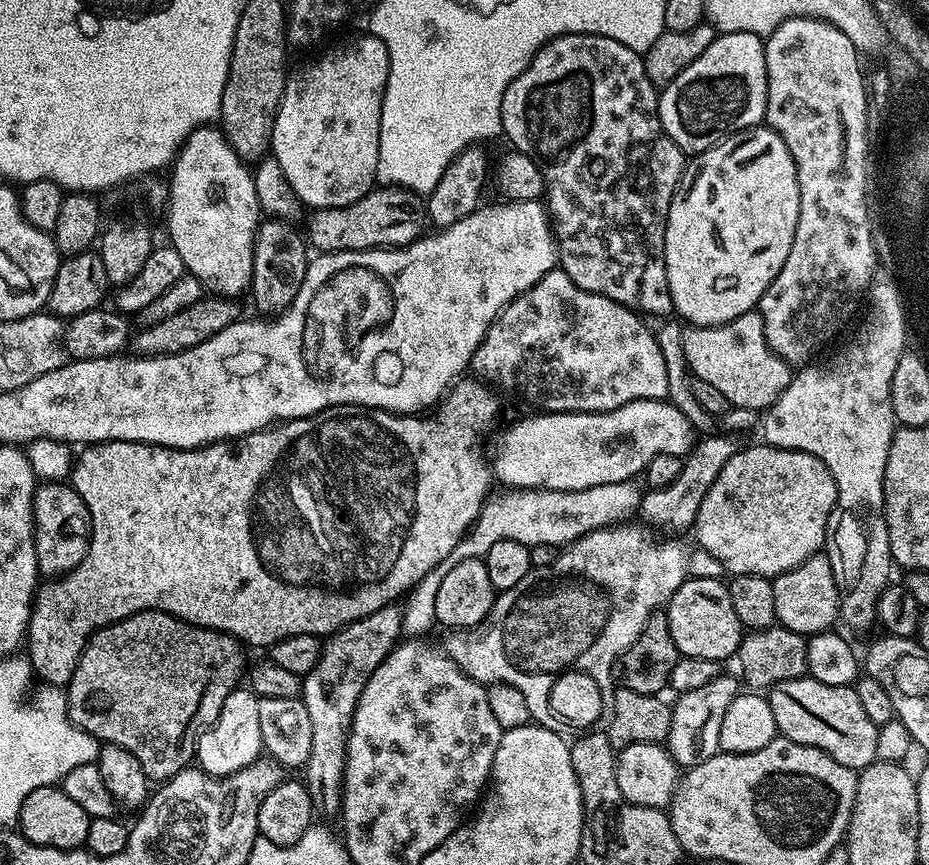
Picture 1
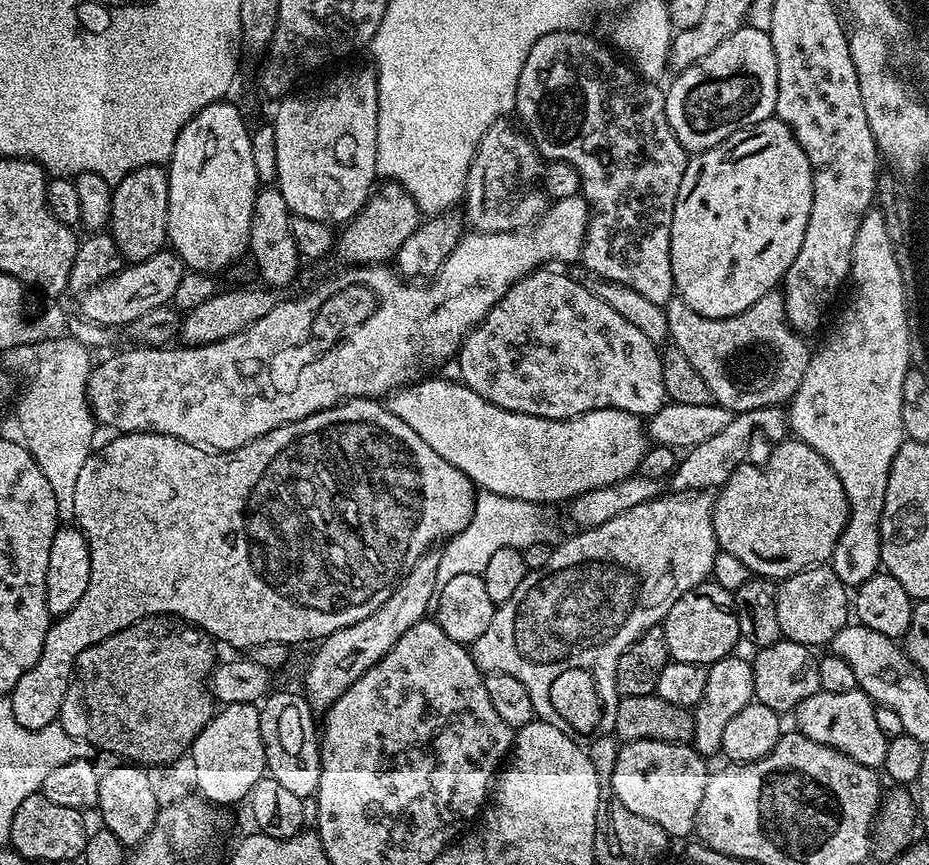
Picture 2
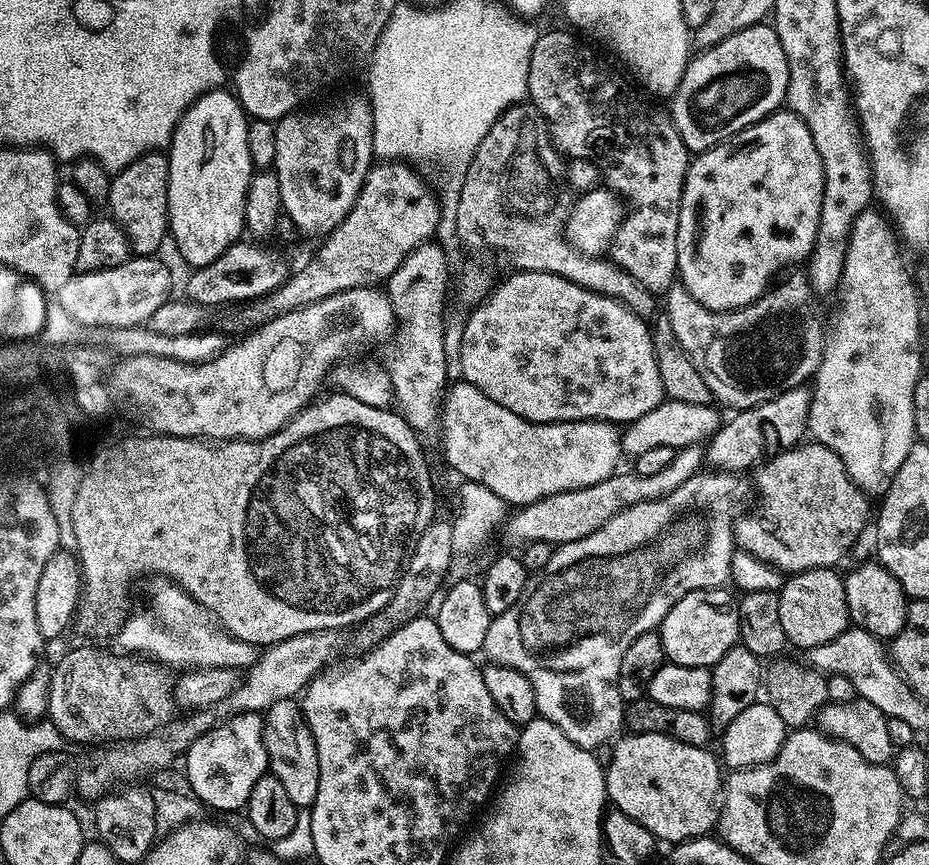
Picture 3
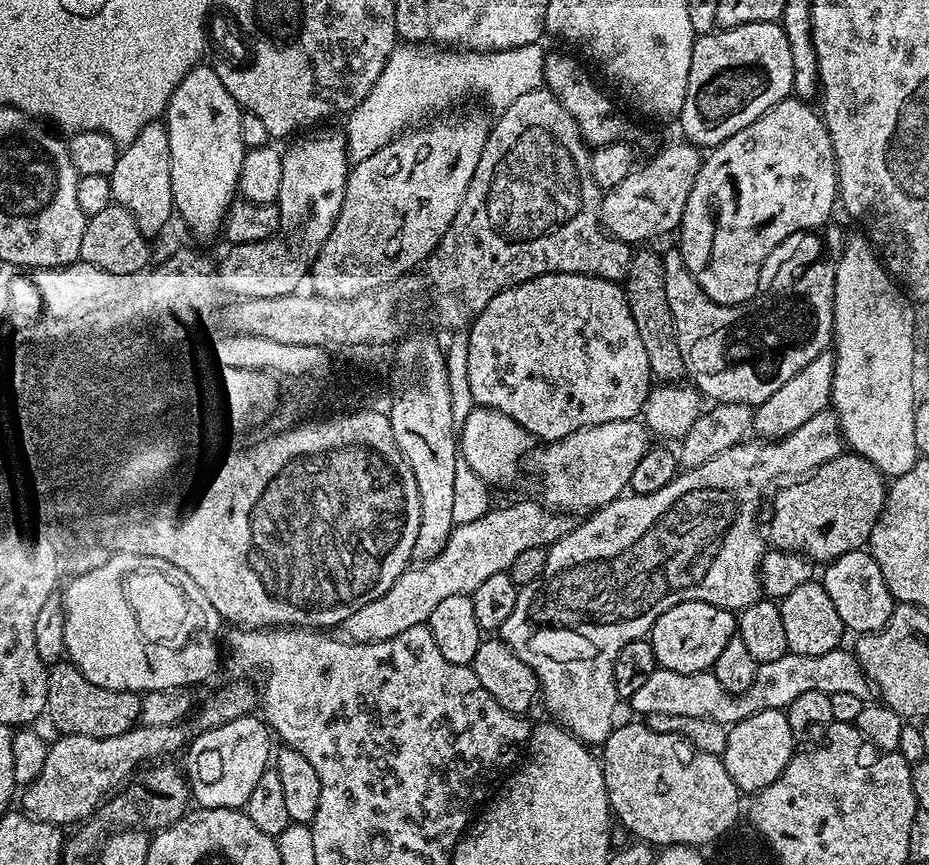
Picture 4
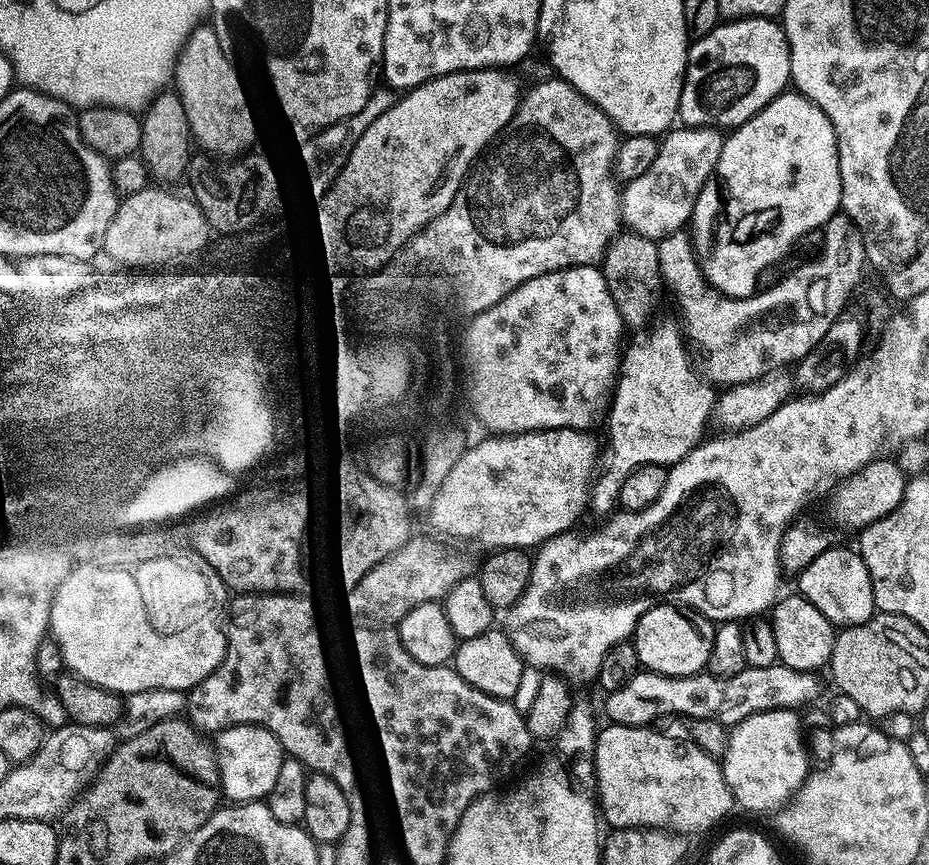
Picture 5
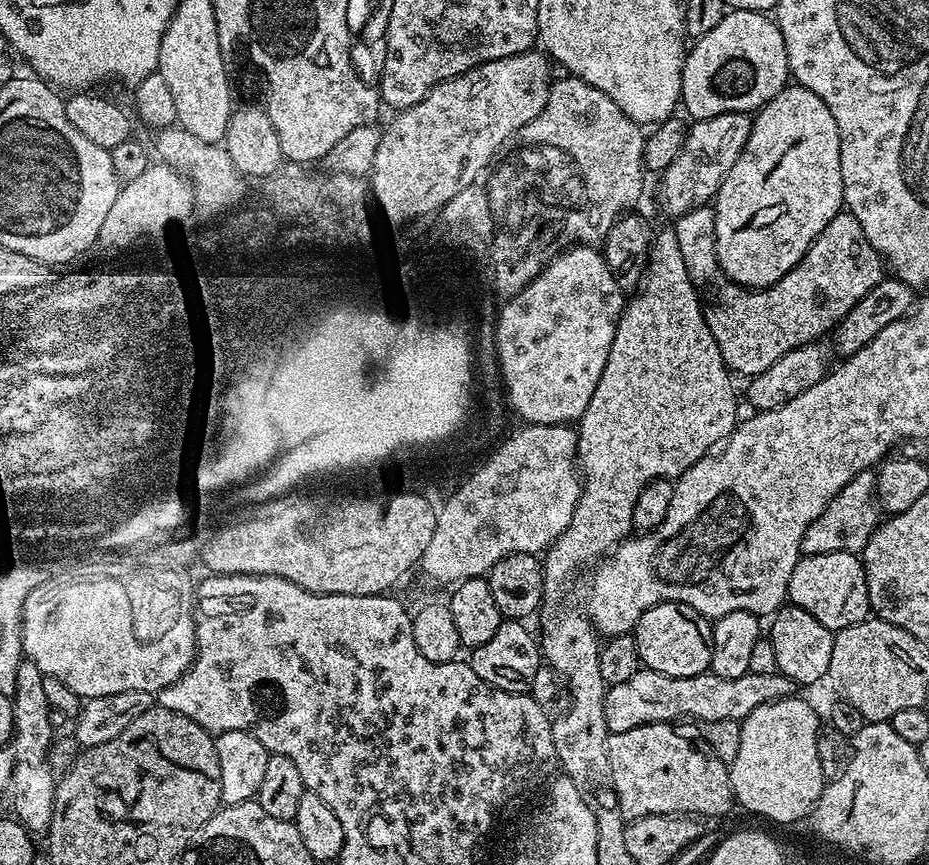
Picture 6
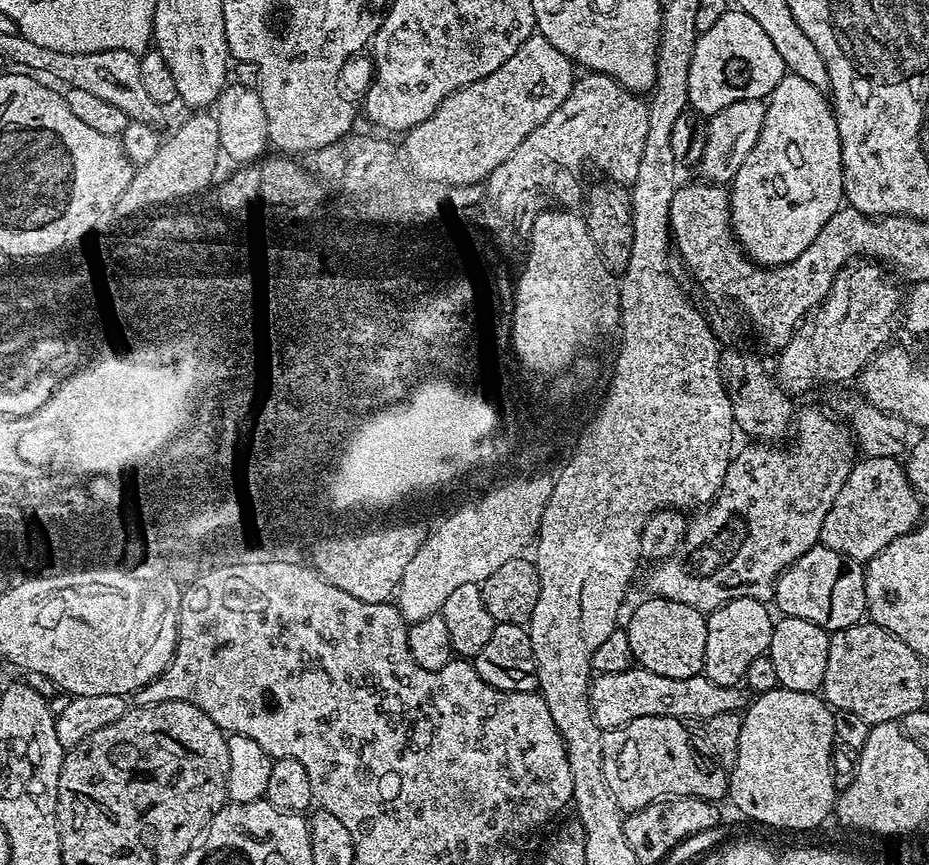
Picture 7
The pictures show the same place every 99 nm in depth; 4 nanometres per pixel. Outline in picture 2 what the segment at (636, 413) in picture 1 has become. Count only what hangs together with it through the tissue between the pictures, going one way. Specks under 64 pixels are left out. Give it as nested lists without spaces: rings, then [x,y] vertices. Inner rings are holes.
[[[438,378],[423,380],[390,392],[384,404],[388,412],[406,422],[436,454],[458,466],[477,487],[503,497],[546,506],[552,502],[567,503],[586,491],[610,486],[635,475],[650,447],[643,419],[628,411],[603,408],[568,420],[542,419],[502,410],[462,382]]]

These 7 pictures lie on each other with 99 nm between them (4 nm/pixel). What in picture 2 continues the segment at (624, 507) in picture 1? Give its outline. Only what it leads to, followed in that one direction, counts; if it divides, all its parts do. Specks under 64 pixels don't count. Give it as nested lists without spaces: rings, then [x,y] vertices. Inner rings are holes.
[[[477,491],[474,514],[461,532],[451,537],[439,549],[437,589],[446,586],[457,574],[483,574],[490,557],[503,548],[525,549],[534,542],[543,544],[555,541],[556,528],[552,525],[549,509],[542,503],[522,501],[518,498],[503,497],[487,491]]]

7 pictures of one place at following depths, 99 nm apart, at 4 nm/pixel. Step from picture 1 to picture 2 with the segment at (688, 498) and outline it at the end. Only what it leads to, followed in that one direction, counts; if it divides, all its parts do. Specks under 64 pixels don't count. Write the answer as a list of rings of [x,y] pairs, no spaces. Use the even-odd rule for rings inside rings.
[[[780,406],[733,415],[730,426],[725,426],[717,436],[683,453],[682,459],[676,465],[676,471],[670,477],[671,491],[676,494],[691,494],[719,490],[728,481],[730,474],[738,470],[738,466],[751,460],[763,461],[789,432],[785,409]]]

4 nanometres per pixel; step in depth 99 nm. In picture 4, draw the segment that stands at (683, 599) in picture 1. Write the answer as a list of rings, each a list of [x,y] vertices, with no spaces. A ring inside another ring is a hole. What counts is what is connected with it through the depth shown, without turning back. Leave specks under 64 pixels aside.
[[[687,600],[666,610],[654,622],[650,639],[654,646],[657,665],[678,674],[706,672],[722,654],[726,642],[738,632],[738,616],[728,608],[710,606],[710,602]]]

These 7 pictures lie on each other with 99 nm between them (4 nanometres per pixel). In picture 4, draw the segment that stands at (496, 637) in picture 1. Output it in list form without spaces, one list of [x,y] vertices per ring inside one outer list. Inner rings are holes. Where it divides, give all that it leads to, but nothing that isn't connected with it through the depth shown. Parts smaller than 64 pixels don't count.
[[[825,410],[814,414],[814,418],[810,418],[810,422],[798,426],[798,430],[786,434],[780,440],[752,438],[747,442],[732,445],[728,450],[724,450],[722,454],[710,459],[710,462],[705,462],[702,466],[688,471],[681,471],[669,484],[662,486],[662,490],[658,490],[654,494],[646,494],[645,496],[621,494],[604,505],[603,508],[597,508],[587,518],[581,519],[584,520],[581,524],[579,521],[572,531],[551,545],[547,549],[548,557],[542,574],[534,582],[523,585],[517,591],[514,611],[511,612],[510,618],[506,618],[506,622],[498,630],[498,636],[499,639],[510,646],[510,650],[514,650],[514,654],[518,654],[518,658],[522,658],[522,662],[526,662],[526,666],[530,666],[530,670],[534,670],[534,674],[540,683],[542,704],[544,700],[545,706],[557,716],[553,717],[563,727],[567,728],[576,739],[584,741],[589,746],[603,745],[604,739],[610,735],[614,727],[612,719],[616,716],[616,703],[618,703],[616,683],[614,682],[614,662],[618,658],[622,646],[626,646],[626,642],[645,639],[651,633],[654,622],[661,614],[687,600],[710,602],[710,606],[728,608],[732,612],[739,613],[740,609],[761,599],[760,565],[764,562],[766,540],[761,529],[760,532],[756,529],[756,515],[760,512],[760,499],[768,491],[770,491],[769,493],[773,491],[772,483],[775,480],[781,479],[780,481],[783,481],[785,478],[807,477],[826,462],[830,462],[835,456],[841,455],[841,452],[840,423],[837,422],[831,411]]]

